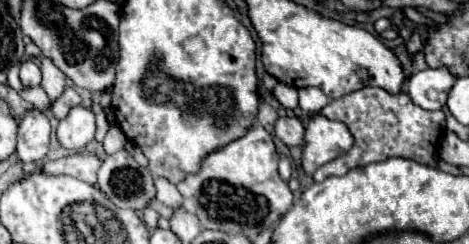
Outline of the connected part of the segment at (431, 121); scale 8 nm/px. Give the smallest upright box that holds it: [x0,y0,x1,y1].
[314,86,446,182]

